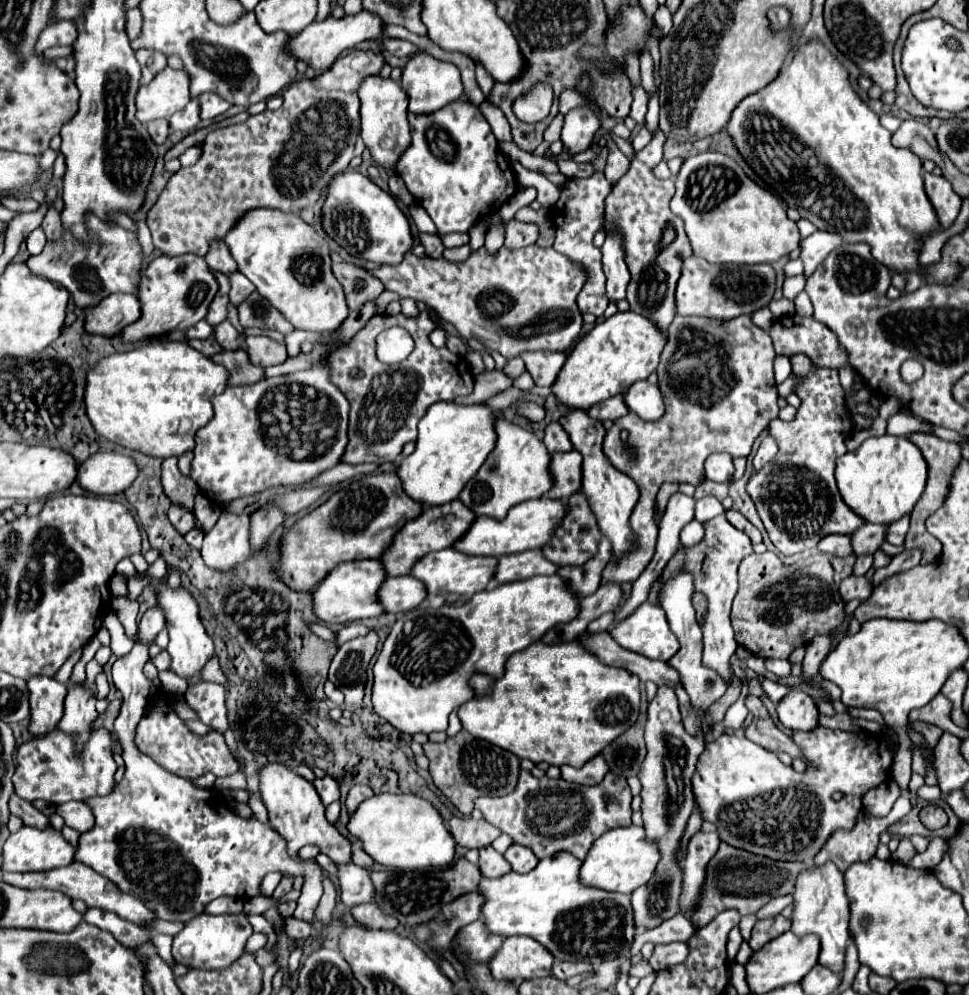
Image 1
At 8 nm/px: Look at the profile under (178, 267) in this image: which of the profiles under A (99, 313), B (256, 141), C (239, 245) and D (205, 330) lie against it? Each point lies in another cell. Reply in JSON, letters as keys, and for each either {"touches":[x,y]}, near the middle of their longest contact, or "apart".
{"A":{"touches":[141,310]},"B":{"touches":[183,254]},"C":"apart","D":{"touches":[193,325]}}

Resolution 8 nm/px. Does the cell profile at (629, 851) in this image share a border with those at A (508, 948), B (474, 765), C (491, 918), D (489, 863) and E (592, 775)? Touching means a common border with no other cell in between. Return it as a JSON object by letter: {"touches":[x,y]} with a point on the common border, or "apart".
{"A":"apart","B":"apart","C":{"touches":[596,886]},"D":"apart","E":"apart"}

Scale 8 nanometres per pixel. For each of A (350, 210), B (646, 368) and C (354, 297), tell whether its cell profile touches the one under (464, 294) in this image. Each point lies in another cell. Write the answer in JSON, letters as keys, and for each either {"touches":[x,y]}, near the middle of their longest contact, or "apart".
{"A":{"touches":[391,263]},"B":{"touches":[574,342]},"C":{"touches":[376,278]}}

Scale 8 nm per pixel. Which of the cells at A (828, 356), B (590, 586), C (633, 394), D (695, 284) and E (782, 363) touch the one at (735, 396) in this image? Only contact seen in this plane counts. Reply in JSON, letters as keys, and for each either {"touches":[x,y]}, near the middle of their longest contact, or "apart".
{"A":{"touches":[772,342]},"B":{"touches":[604,568]},"C":{"touches":[660,416]},"D":{"touches":[713,318]},"E":{"touches":[773,370]}}

